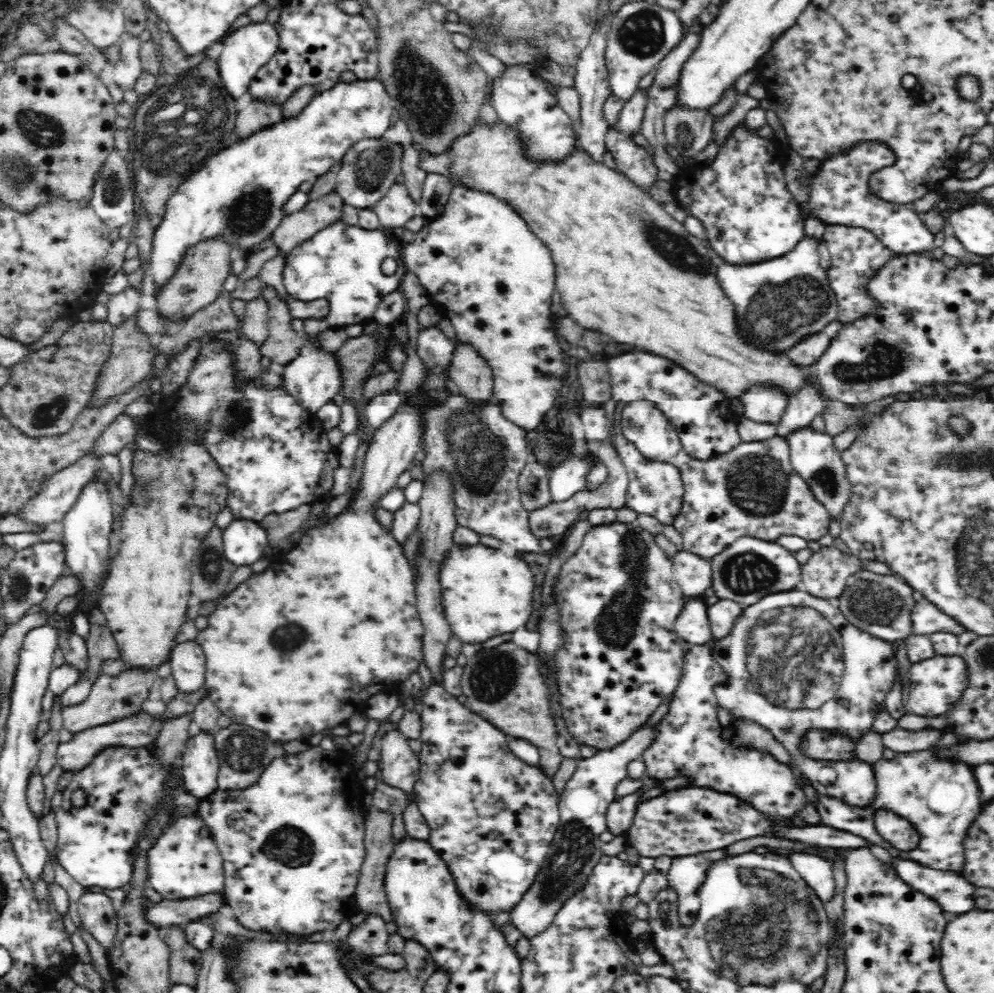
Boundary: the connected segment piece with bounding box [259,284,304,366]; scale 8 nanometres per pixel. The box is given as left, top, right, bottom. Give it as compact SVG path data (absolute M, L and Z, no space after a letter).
M269 284L261 288L262 298L271 302L268 306L268 340L259 348L261 357L279 365L288 366L300 355L304 346L303 338L291 326L292 316L289 306L278 296L277 290Z

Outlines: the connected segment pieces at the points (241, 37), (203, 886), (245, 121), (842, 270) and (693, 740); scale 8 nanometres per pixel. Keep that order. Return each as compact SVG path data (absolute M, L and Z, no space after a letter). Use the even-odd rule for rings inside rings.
M268 21L261 23L249 23L234 31L223 41L223 50L217 58L217 68L223 82L223 88L227 90L234 99L244 96L248 92L251 78L257 70L264 66L268 60L276 54L279 48L279 34L273 24Z
M199 812L176 818L146 853L149 887L166 900L184 900L207 894L223 895L223 858Z
M256 100L236 116L235 135L246 138L282 119L282 106L274 103L264 103Z
M825 225L824 243L832 256L831 266L827 273L830 288L836 292L836 300L840 308L838 321L843 324L850 323L874 312L876 303L868 295L866 284L874 273L898 254L884 247L872 231L860 227Z
M693 645L685 654L683 673L680 682L673 692L672 703L669 712L656 725L656 738L652 740L652 744L644 751L642 759L647 766L646 773L651 778L676 778L676 776L688 776L688 778L696 778L694 784L696 787L716 788L718 792L727 792L733 794L737 798L744 800L756 810L760 810L762 814L766 814L772 820L778 822L786 822L796 818L796 812L800 808L804 808L806 796L804 792L798 788L796 778L790 767L781 764L772 758L770 754L764 754L760 750L754 748L726 748L728 742L722 740L722 726L718 722L716 706L716 695L714 687L717 684L725 682L724 671L712 656L710 645Z

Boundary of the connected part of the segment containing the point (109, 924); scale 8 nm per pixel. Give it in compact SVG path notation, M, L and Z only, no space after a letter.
M86 890L77 903L81 926L108 951L108 955L111 954L116 940L118 917L112 909L110 897Z

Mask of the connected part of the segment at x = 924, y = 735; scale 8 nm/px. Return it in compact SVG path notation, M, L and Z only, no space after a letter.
M897 728L892 732L884 733L882 740L888 750L894 752L912 752L912 750L932 749L932 744L942 736L940 730L920 730L920 732L908 732Z

